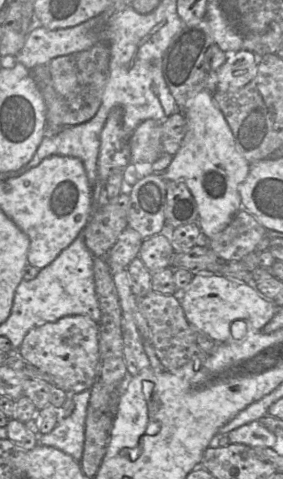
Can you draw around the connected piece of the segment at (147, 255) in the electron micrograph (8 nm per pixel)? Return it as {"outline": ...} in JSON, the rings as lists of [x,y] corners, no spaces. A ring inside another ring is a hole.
{"outline":[[[159,233],[142,241],[138,257],[152,273],[170,267],[170,261],[175,253],[166,234]]]}

